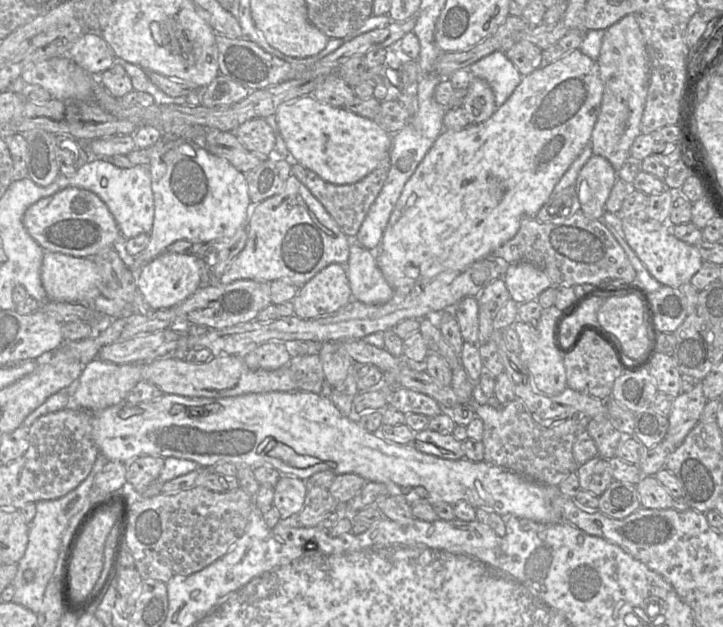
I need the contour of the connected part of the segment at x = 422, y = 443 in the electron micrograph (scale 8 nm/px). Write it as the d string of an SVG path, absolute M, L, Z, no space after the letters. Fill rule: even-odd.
M425 429L415 433L412 444L417 450L442 459L459 460L464 458L462 442L451 434L441 434Z

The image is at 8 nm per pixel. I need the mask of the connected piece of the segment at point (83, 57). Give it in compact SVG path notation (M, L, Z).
M89 30L74 43L68 56L91 75L101 74L118 61L100 33Z

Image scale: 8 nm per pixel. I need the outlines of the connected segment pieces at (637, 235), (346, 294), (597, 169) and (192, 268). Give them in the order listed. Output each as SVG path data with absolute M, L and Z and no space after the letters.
M624 219L621 221L623 235L626 242L636 253L640 261L644 264L651 276L662 286L678 288L682 284L690 282L694 274L698 272L703 264L703 260L694 245L686 244L677 239L672 234L672 226L669 222L659 223L654 220Z
M330 264L299 288L291 302L295 316L313 319L336 312L352 299L345 266Z
M593 154L581 168L575 190L583 213L600 220L605 204L617 180L617 173L607 159Z
M165 251L136 272L138 291L151 310L178 305L202 286L202 262L197 255Z

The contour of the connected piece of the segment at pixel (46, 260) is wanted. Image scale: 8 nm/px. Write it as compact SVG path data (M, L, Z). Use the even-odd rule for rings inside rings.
M50 251L43 257L41 280L49 301L89 305L103 284L101 270L91 258Z

